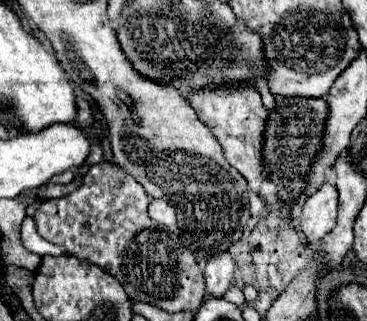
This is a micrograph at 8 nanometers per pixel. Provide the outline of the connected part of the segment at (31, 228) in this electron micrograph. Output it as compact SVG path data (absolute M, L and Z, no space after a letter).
M25 217L23 221L23 227L21 227L21 243L27 251L31 253L37 253L37 255L59 255L59 253L65 253L61 247L57 245L51 245L49 241L41 239L37 229L35 229L35 221L33 217Z

